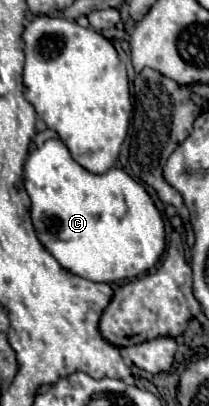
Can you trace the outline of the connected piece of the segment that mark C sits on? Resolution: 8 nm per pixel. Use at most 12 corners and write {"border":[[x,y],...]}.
{"border":[[60,139],[24,163],[40,243],[74,275],[152,269],[164,221],[142,183]]}

